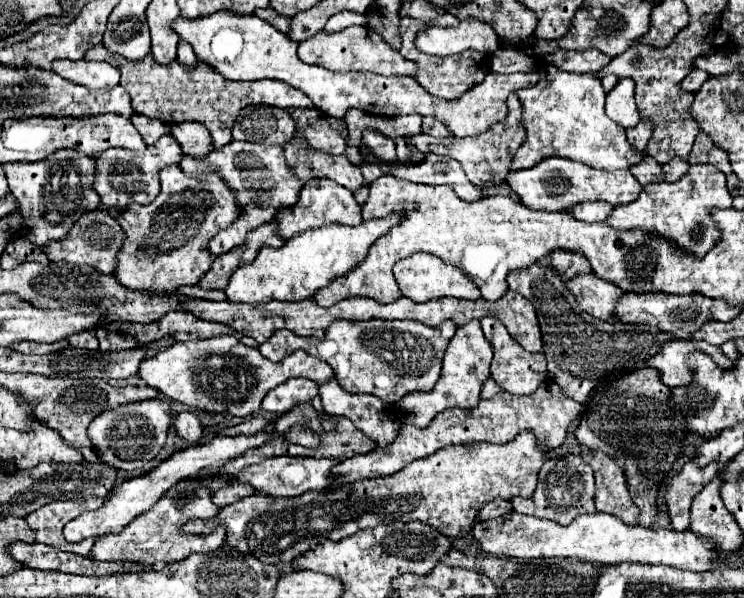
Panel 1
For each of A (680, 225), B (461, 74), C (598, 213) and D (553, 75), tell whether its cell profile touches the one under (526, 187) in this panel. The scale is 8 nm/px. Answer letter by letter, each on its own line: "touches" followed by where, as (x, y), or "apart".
A: touches (631, 201)
B: apart
C: touches (592, 200)
D: touches (573, 160)

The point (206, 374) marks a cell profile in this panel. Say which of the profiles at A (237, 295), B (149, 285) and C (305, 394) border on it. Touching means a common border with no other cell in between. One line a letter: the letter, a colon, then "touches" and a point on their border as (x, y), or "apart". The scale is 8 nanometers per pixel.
A: apart
B: apart
C: touches (287, 381)

